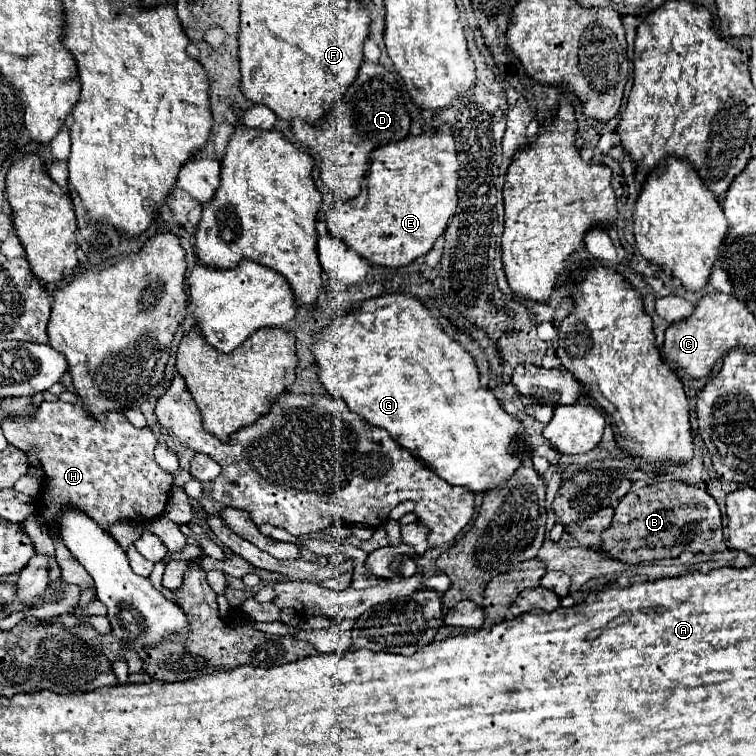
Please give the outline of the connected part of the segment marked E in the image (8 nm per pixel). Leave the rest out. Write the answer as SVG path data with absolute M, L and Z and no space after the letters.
M441 125L429 133L421 133L417 137L409 135L401 141L387 143L377 147L371 155L369 177L367 177L367 199L361 195L335 205L327 213L327 225L335 237L345 241L353 251L357 251L363 259L373 265L385 267L401 267L431 251L433 243L445 233L449 219L457 209L457 183L459 183L459 161L455 151L455 139L449 125Z

